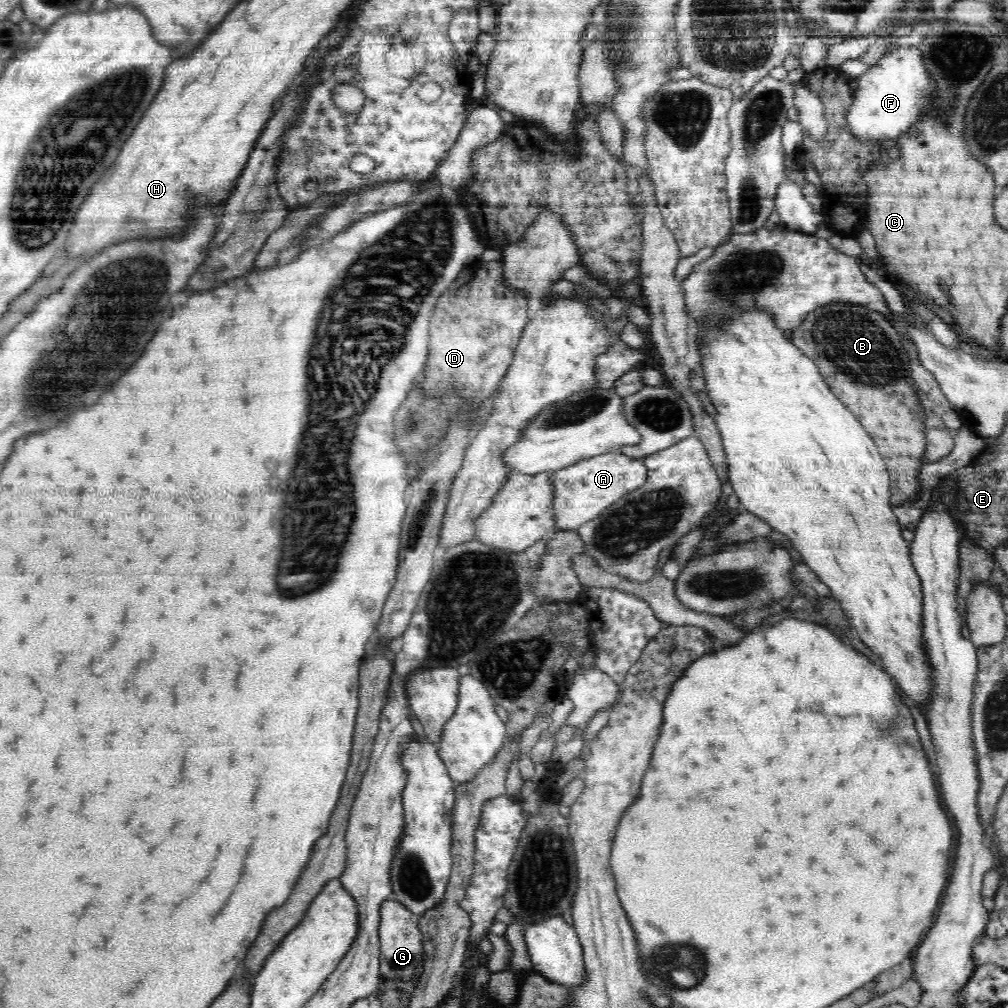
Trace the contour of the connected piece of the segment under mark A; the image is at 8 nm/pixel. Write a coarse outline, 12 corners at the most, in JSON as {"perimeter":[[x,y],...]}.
{"perimeter":[[619,451],[552,474],[556,529],[576,531],[648,479]]}

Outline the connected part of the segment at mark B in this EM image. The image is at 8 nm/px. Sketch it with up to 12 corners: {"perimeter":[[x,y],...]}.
{"perimeter":[[830,303],[790,332],[875,441],[898,506],[926,410],[899,334]]}

